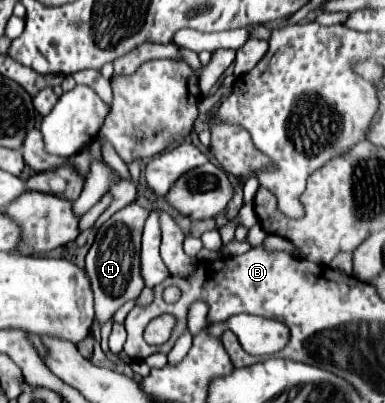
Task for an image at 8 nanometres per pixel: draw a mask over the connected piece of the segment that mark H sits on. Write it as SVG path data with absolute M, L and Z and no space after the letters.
M126 206L96 232L96 240L86 256L86 274L92 282L96 320L100 320L100 324L110 320L124 302L138 298L144 288L144 280L140 276L140 238L144 220L146 212L142 206Z

